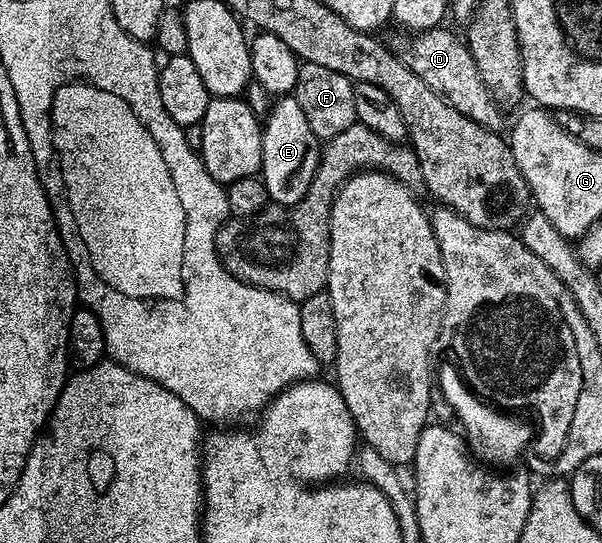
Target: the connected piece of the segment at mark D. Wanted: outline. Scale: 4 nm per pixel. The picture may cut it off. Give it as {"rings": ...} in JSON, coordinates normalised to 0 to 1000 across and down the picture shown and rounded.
{"rings":[[[741,48],[713,52],[708,59],[693,61],[681,81],[681,90],[671,96],[674,118],[724,173],[731,173],[752,199],[764,203],[771,217],[784,217],[804,236],[832,238],[836,201],[814,179],[812,166],[797,144],[797,129],[791,129],[791,114],[781,90],[766,72],[761,74],[741,53]]]}

